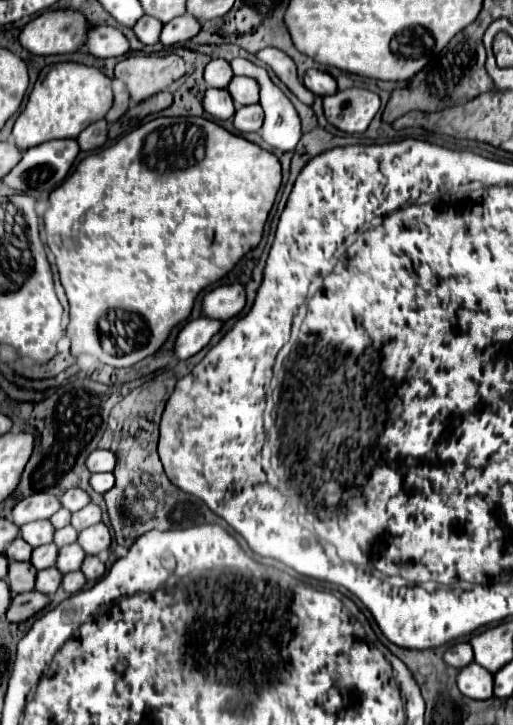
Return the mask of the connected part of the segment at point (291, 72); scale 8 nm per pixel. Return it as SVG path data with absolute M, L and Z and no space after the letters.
M266 47L264 51L258 51L256 57L268 65L276 75L278 79L306 105L312 105L314 101L314 95L298 81L298 75L296 75L296 65L294 61L284 53L284 51L278 51L276 47Z

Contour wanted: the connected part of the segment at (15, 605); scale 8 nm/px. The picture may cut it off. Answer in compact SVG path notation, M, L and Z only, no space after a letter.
M30 591L30 593L20 593L20 595L14 595L12 601L10 601L10 607L6 611L6 619L8 621L26 621L30 619L32 615L36 615L40 609L44 609L48 605L48 597L38 593L38 591Z

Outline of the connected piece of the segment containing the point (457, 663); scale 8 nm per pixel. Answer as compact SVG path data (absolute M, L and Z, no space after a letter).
M456 643L452 645L446 653L444 653L444 663L448 663L450 667L462 669L468 663L472 663L474 655L472 655L472 647L468 643Z

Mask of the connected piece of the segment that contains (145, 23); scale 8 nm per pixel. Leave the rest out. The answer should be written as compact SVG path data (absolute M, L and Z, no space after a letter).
M144 15L144 17L134 25L134 33L136 33L136 37L138 37L144 45L154 45L154 43L158 43L160 31L162 31L162 23L160 23L158 19L148 17L148 15Z

